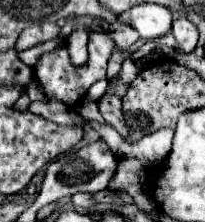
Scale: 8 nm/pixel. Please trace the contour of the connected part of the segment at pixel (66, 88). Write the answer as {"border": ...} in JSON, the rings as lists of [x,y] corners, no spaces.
{"border":[[[92,33],[90,41],[88,41],[90,57],[88,57],[84,67],[72,67],[70,65],[70,59],[66,57],[66,47],[60,47],[60,49],[48,53],[48,55],[42,55],[40,61],[34,66],[34,73],[42,81],[44,95],[50,97],[50,99],[60,99],[66,105],[74,107],[80,99],[84,99],[84,95],[88,93],[92,83],[96,83],[100,79],[106,79],[106,63],[108,63],[108,57],[110,57],[112,49],[114,49],[114,41],[110,39],[108,33]]]}

